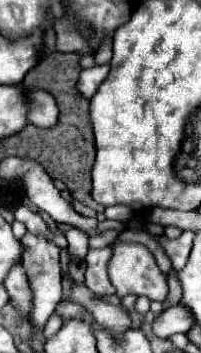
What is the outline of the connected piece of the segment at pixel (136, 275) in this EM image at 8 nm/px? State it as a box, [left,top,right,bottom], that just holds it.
[108,240,168,302]

